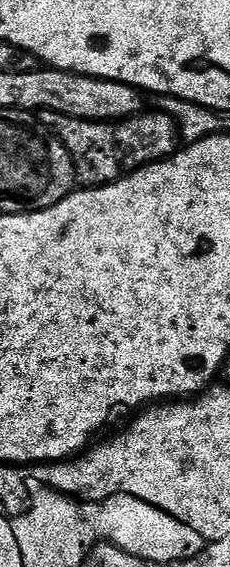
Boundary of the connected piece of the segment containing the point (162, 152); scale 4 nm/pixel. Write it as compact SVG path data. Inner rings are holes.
M52 110L38 112L37 118L68 150L79 181L88 188L103 188L106 184L115 184L139 168L155 164L157 160L166 160L179 151L180 137L174 119L161 110L153 111L146 110L140 116L108 122L68 118Z

